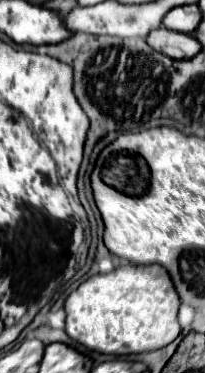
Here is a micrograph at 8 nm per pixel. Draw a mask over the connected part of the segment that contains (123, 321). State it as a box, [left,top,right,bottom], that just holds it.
[65,265,181,355]

